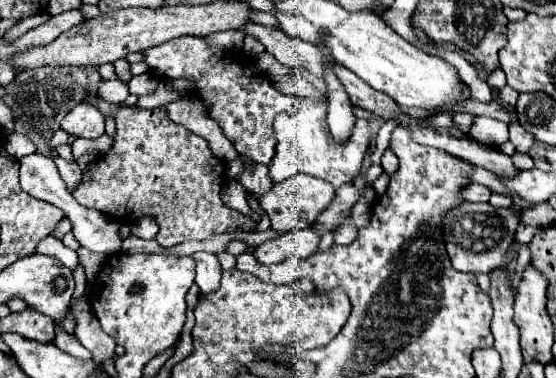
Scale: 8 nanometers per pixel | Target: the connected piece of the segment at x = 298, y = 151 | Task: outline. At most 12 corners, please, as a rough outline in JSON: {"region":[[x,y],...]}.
{"region":[[299,97],[275,117],[269,177],[309,173],[333,187],[353,183],[369,147],[369,121],[337,145],[327,101]]}

